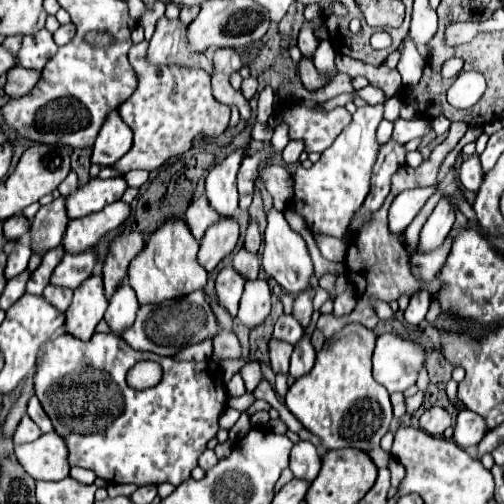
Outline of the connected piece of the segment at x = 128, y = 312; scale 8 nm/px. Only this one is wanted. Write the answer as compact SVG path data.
M123 282L123 286L119 286L119 290L115 292L115 298L111 298L109 308L105 312L105 320L111 332L121 336L123 330L127 330L135 322L137 310L139 310L139 302L135 298L135 292L127 282Z

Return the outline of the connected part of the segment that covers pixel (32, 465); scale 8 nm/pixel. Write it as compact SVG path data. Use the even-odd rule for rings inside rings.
M57 432L43 434L35 442L15 446L15 454L19 464L31 474L35 480L61 480L69 476L67 462L67 444L59 438Z

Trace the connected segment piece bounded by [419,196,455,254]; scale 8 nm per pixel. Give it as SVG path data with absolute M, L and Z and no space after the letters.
M441 198L437 202L437 206L433 208L431 216L427 218L423 230L421 230L421 238L419 238L419 248L421 252L431 252L435 248L439 248L443 244L443 240L447 238L449 230L453 228L455 222L455 204L451 204L449 198Z

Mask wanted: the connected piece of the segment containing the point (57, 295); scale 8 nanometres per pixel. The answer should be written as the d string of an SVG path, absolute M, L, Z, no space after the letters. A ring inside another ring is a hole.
M49 284L43 292L43 296L47 298L47 302L51 302L57 310L67 310L67 306L71 304L71 298L73 298L73 290L71 288L61 288L61 286L53 286Z

